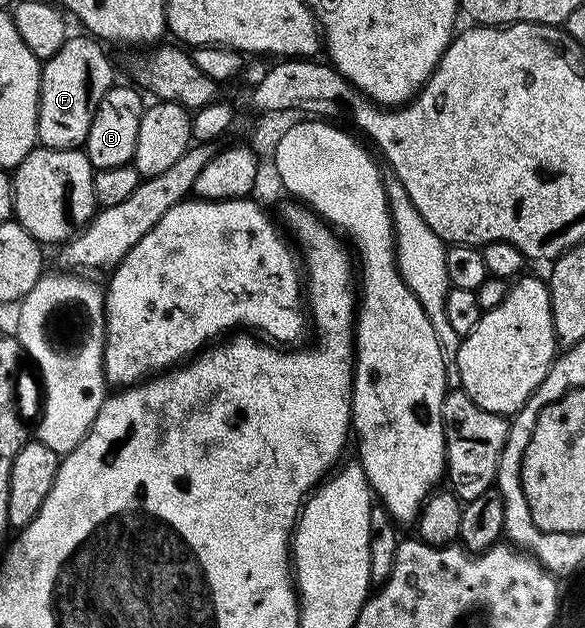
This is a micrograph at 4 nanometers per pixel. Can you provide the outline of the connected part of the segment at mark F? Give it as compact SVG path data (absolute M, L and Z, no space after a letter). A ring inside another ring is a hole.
M68 36L61 51L42 62L37 119L38 144L42 148L77 149L86 146L91 113L97 111L97 103L101 103L105 91L109 91L116 80L111 61L103 50L106 48L96 38L82 36Z

